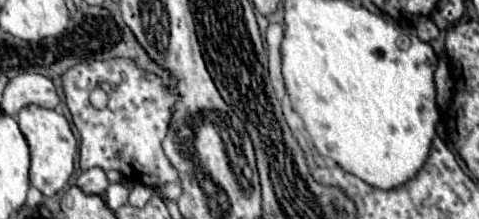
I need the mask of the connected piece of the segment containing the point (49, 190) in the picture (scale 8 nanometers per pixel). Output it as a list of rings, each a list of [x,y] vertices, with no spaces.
[[[28,104],[18,112],[18,124],[30,146],[30,156],[32,156],[30,182],[44,196],[54,196],[56,192],[60,192],[66,186],[66,182],[74,170],[76,138],[70,130],[70,124],[62,114],[36,106],[36,104]]]

